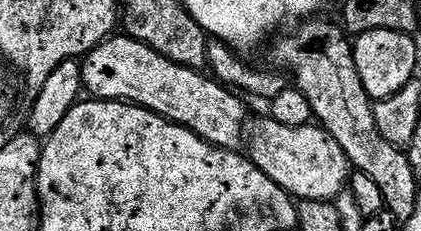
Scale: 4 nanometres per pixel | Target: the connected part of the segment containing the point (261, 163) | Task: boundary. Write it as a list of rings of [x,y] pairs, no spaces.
[[[249,114],[240,124],[240,140],[236,140],[236,150],[245,150],[252,164],[258,166],[266,174],[275,187],[280,187],[287,195],[299,201],[335,201],[347,189],[352,176],[352,167],[347,154],[340,144],[327,131],[316,124],[290,125],[280,123],[272,117],[261,114]]]

